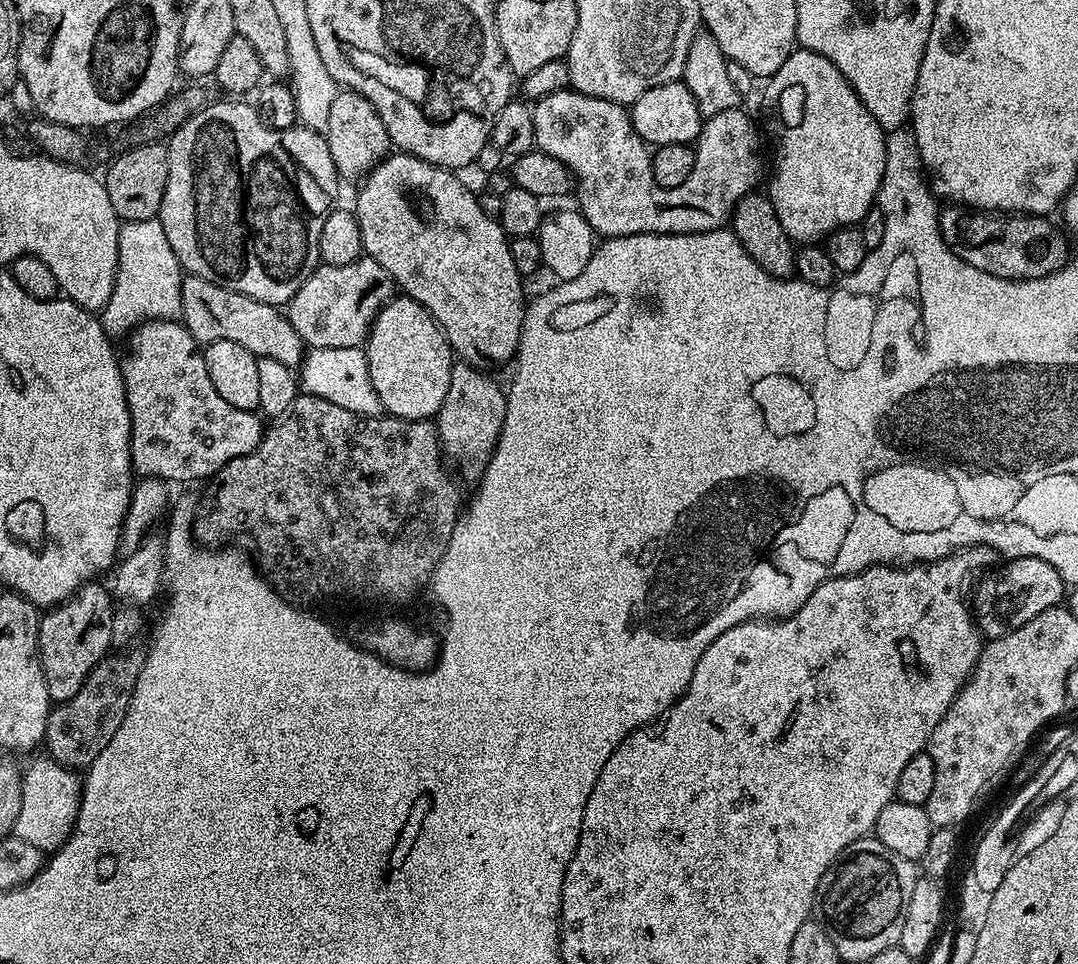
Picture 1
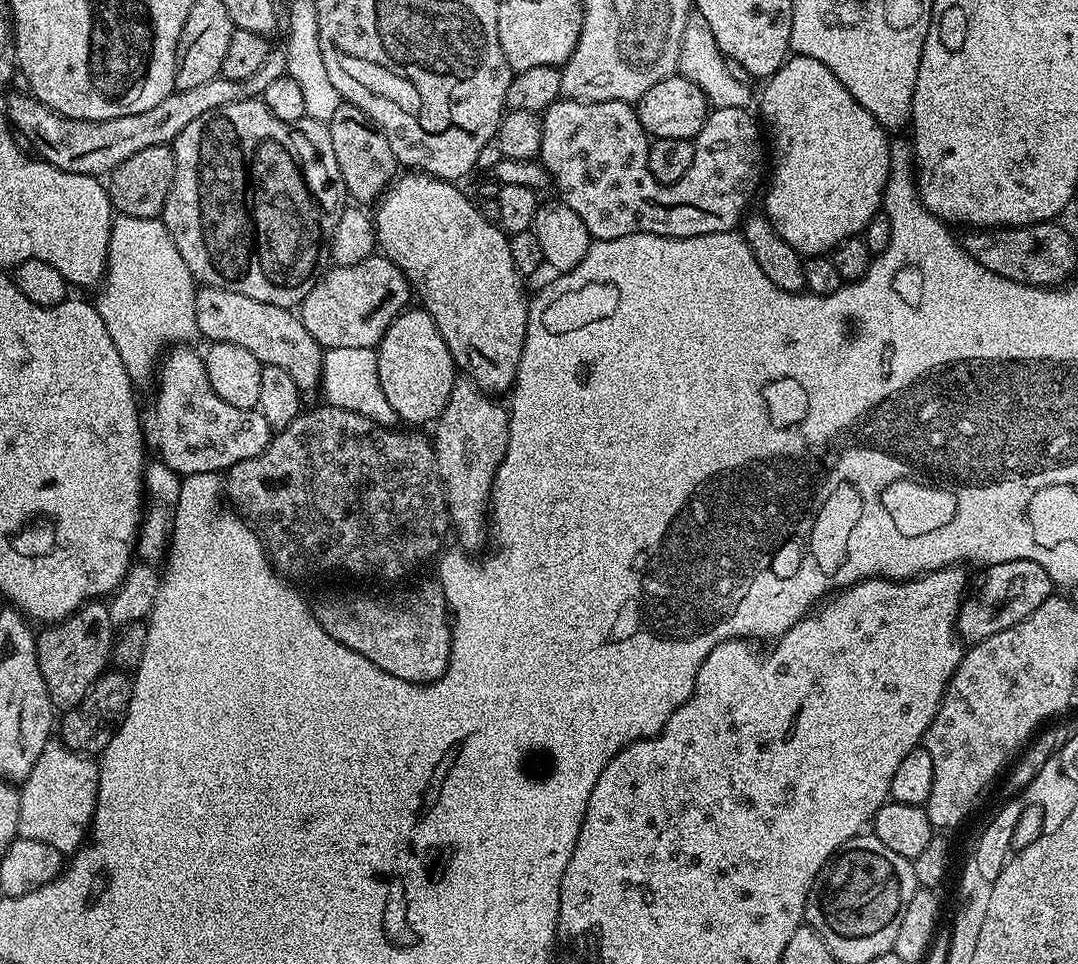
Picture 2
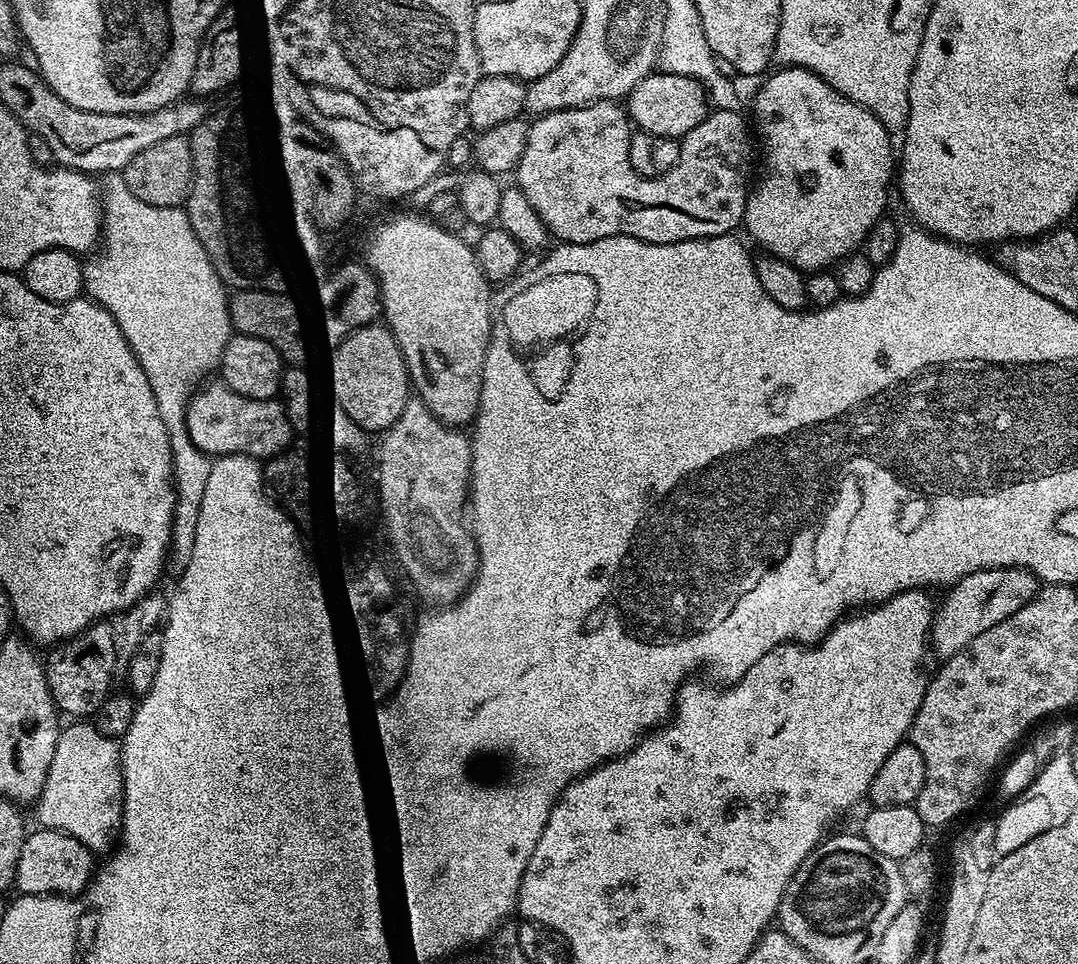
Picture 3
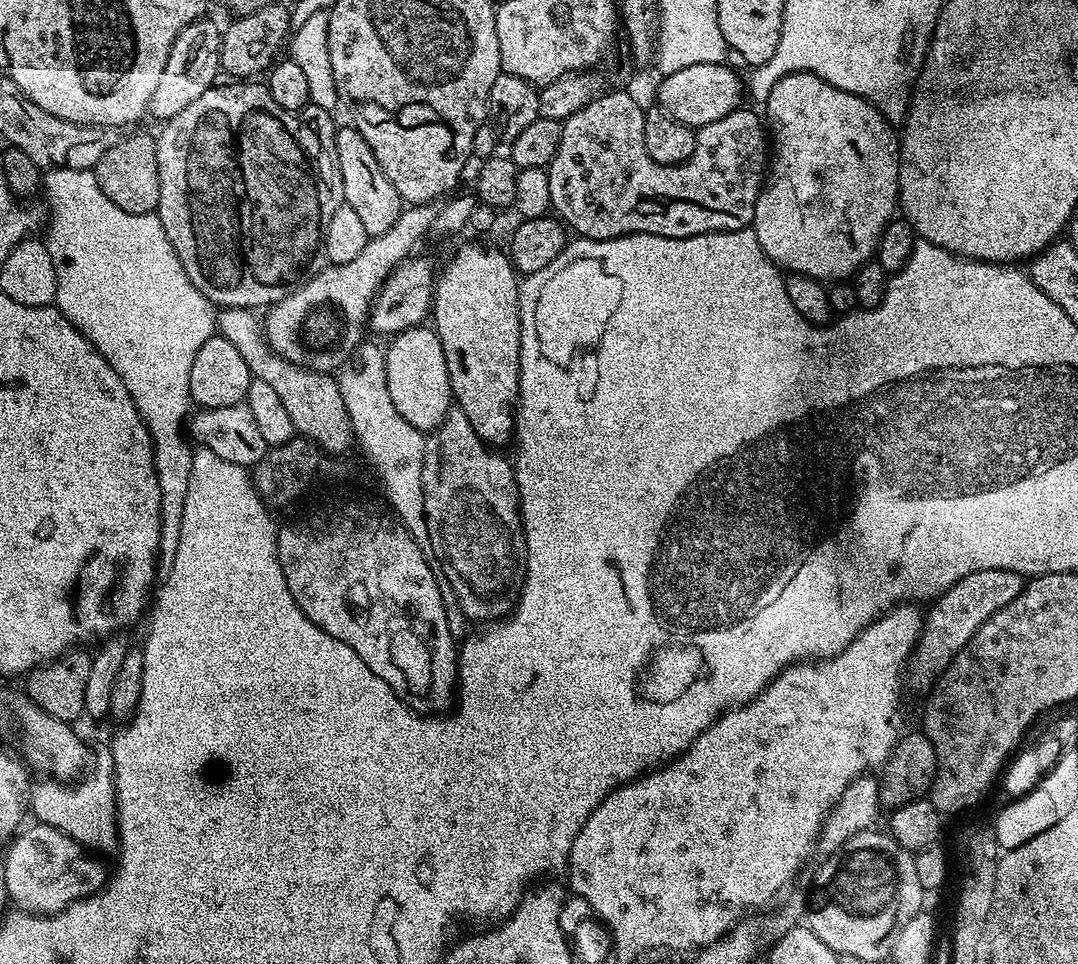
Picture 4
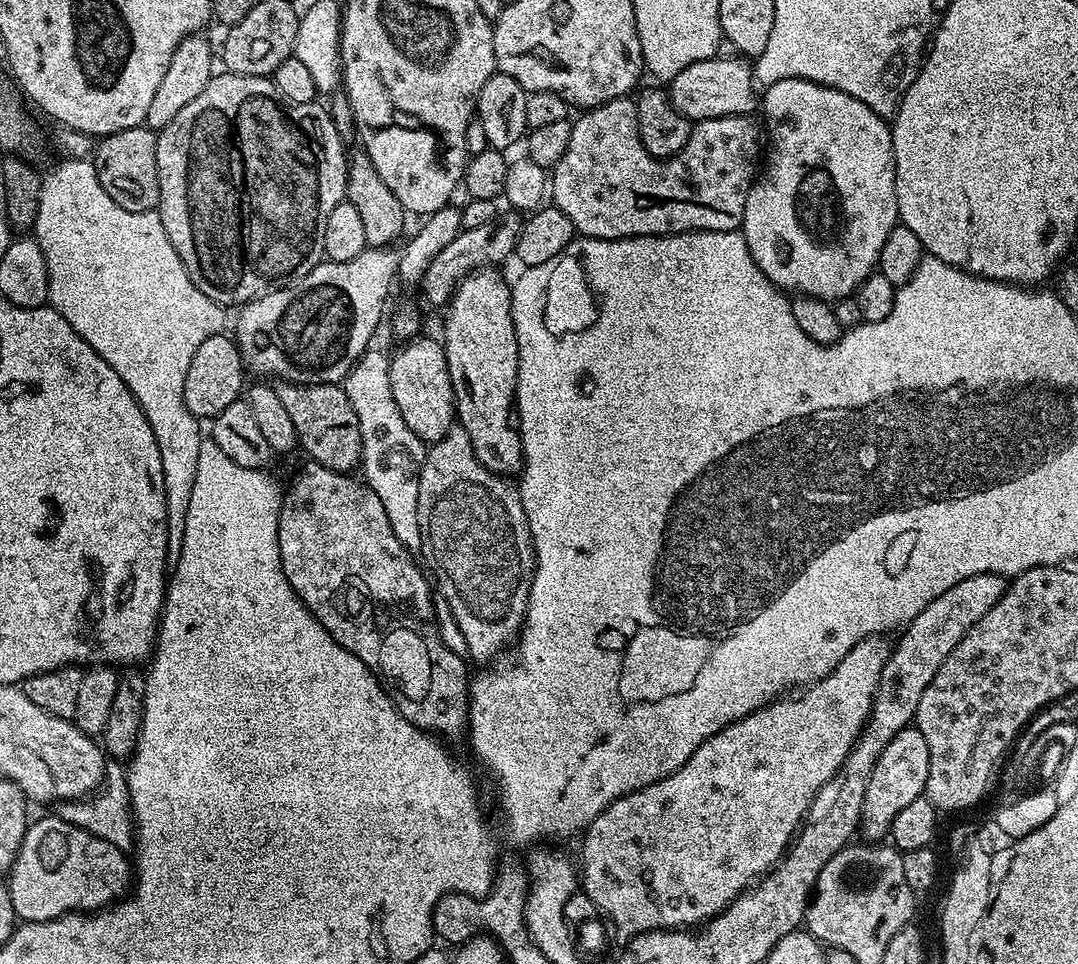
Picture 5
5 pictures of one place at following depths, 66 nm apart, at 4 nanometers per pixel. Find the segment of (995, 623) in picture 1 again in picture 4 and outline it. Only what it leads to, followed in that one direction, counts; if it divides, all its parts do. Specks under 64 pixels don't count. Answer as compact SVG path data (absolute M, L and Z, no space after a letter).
M978 570L974 574L966 574L950 590L946 590L941 596L936 597L932 608L924 616L924 624L920 627L920 636L912 655L908 657L906 665L906 684L921 694L927 693L935 684L937 678L944 673L946 666L974 638L978 626L986 622L1002 606L1014 602L1018 594L1022 594L1025 577L1020 576L1014 570Z

